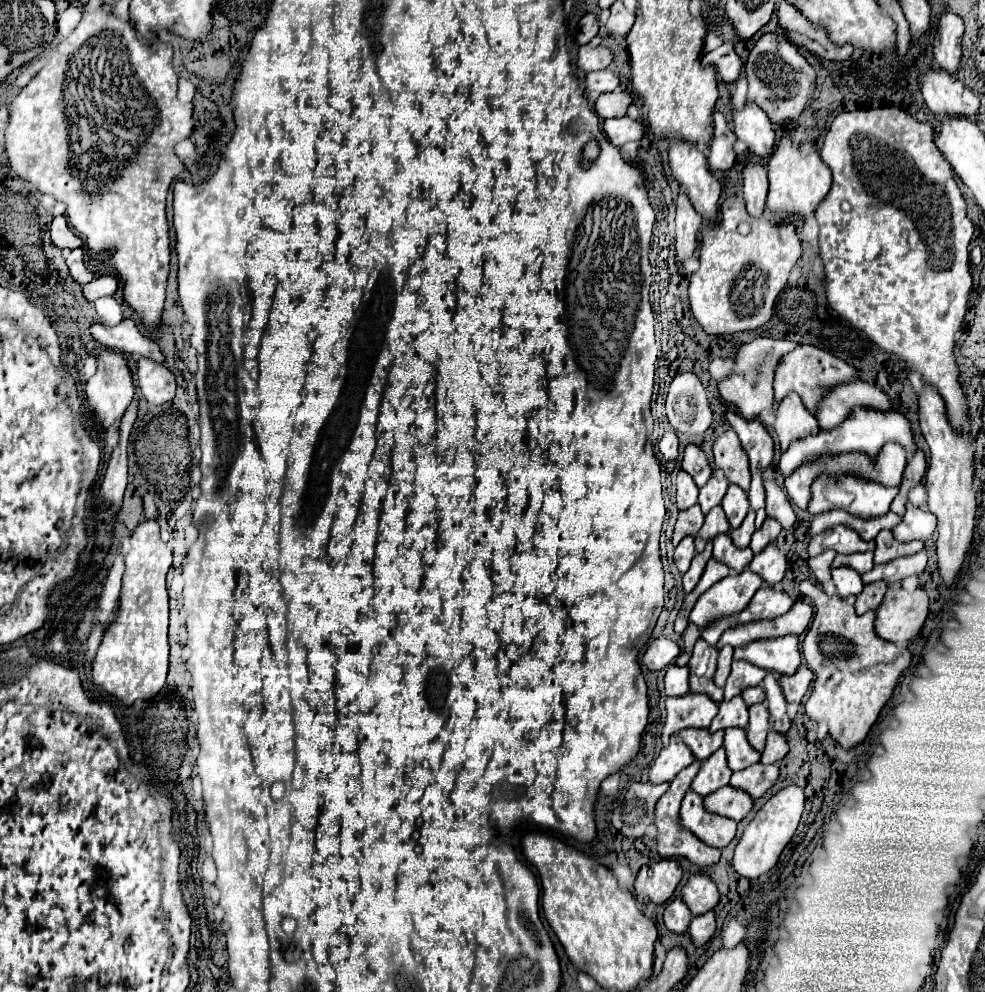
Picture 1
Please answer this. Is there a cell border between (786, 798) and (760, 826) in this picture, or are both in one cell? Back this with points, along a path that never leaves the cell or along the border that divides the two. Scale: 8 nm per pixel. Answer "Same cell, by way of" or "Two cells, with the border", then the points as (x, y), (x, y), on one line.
Same cell, by way of (780, 816)

